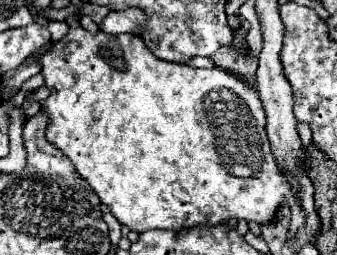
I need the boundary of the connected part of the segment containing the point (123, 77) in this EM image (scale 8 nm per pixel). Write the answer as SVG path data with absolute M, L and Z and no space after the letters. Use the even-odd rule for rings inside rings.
M68 17L68 33L64 39L56 41L46 49L42 55L36 55L34 59L42 65L42 77L46 83L46 89L50 91L50 97L42 101L42 111L48 117L48 127L46 127L46 139L56 145L78 169L80 177L88 181L88 185L96 191L100 201L112 211L112 215L128 225L132 231L148 231L148 229L172 229L178 231L182 227L196 227L200 223L204 225L216 225L222 221L234 219L246 219L246 221L256 221L256 223L270 223L274 219L276 209L284 203L292 207L292 227L290 235L296 233L304 225L306 213L296 207L292 201L292 191L290 185L286 183L284 175L280 175L278 163L272 155L270 141L266 135L266 113L260 101L260 91L256 89L256 83L244 81L240 75L232 71L224 71L220 67L216 69L194 69L188 65L180 63L170 63L158 59L152 51L146 49L146 45L140 41L138 35L132 33L122 33L122 35L108 35L102 29L98 33L86 31L76 17Z

